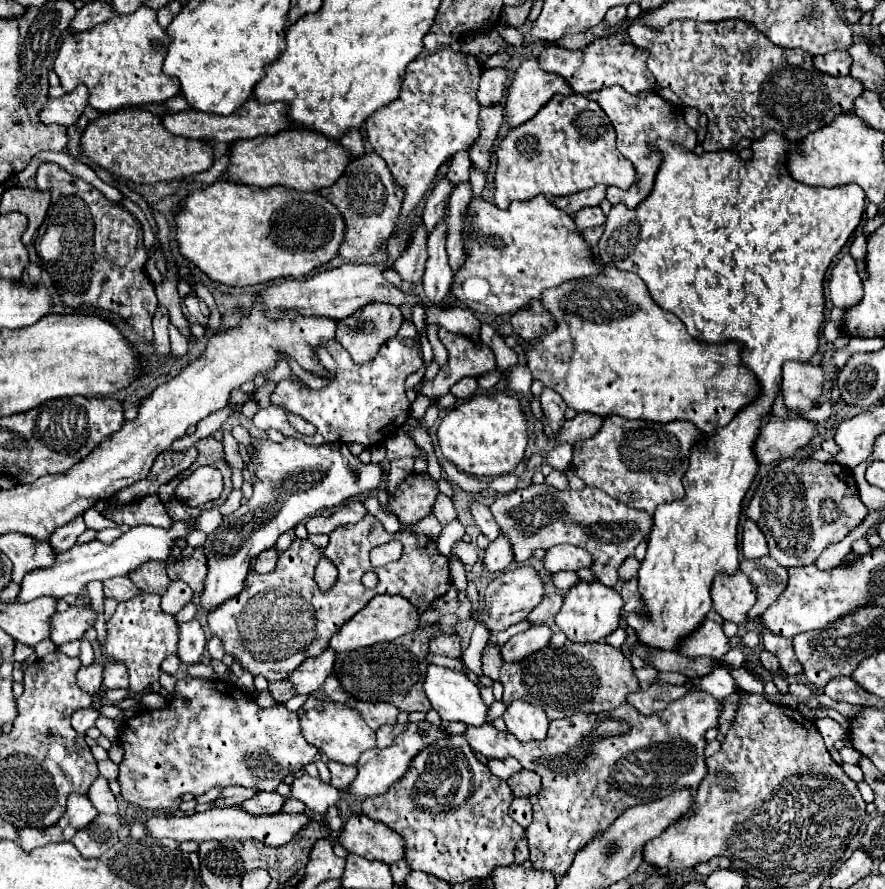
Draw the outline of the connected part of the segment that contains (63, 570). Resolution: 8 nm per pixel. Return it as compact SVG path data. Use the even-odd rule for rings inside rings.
M174 522L170 530L164 528L152 528L152 526L136 526L126 530L118 540L112 544L102 544L100 540L92 540L88 544L76 544L66 552L56 554L56 564L50 568L38 568L24 576L20 584L20 592L16 596L16 604L26 604L42 594L64 598L66 594L82 594L82 588L92 580L108 580L114 576L126 576L146 560L166 560L170 556L170 550L174 546L174 540L184 538L188 534L188 528L192 524L188 522Z

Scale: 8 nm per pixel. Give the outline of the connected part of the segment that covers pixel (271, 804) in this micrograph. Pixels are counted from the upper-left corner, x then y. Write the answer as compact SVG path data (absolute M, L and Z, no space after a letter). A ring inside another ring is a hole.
M260 792L258 796L244 800L244 804L238 804L236 808L242 812L248 812L252 816L264 816L264 814L276 814L280 812L286 796L280 796L278 792Z

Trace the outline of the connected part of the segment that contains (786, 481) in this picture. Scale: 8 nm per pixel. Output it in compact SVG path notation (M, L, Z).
M786 458L760 480L746 514L764 532L770 556L780 566L792 568L814 564L826 546L840 542L864 520L868 508L860 500L858 488L834 474L830 464L810 458Z

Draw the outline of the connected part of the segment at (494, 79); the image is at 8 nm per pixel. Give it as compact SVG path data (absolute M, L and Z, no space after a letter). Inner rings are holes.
M484 68L480 76L478 100L480 104L494 104L504 100L504 84L506 84L506 70L504 68Z

